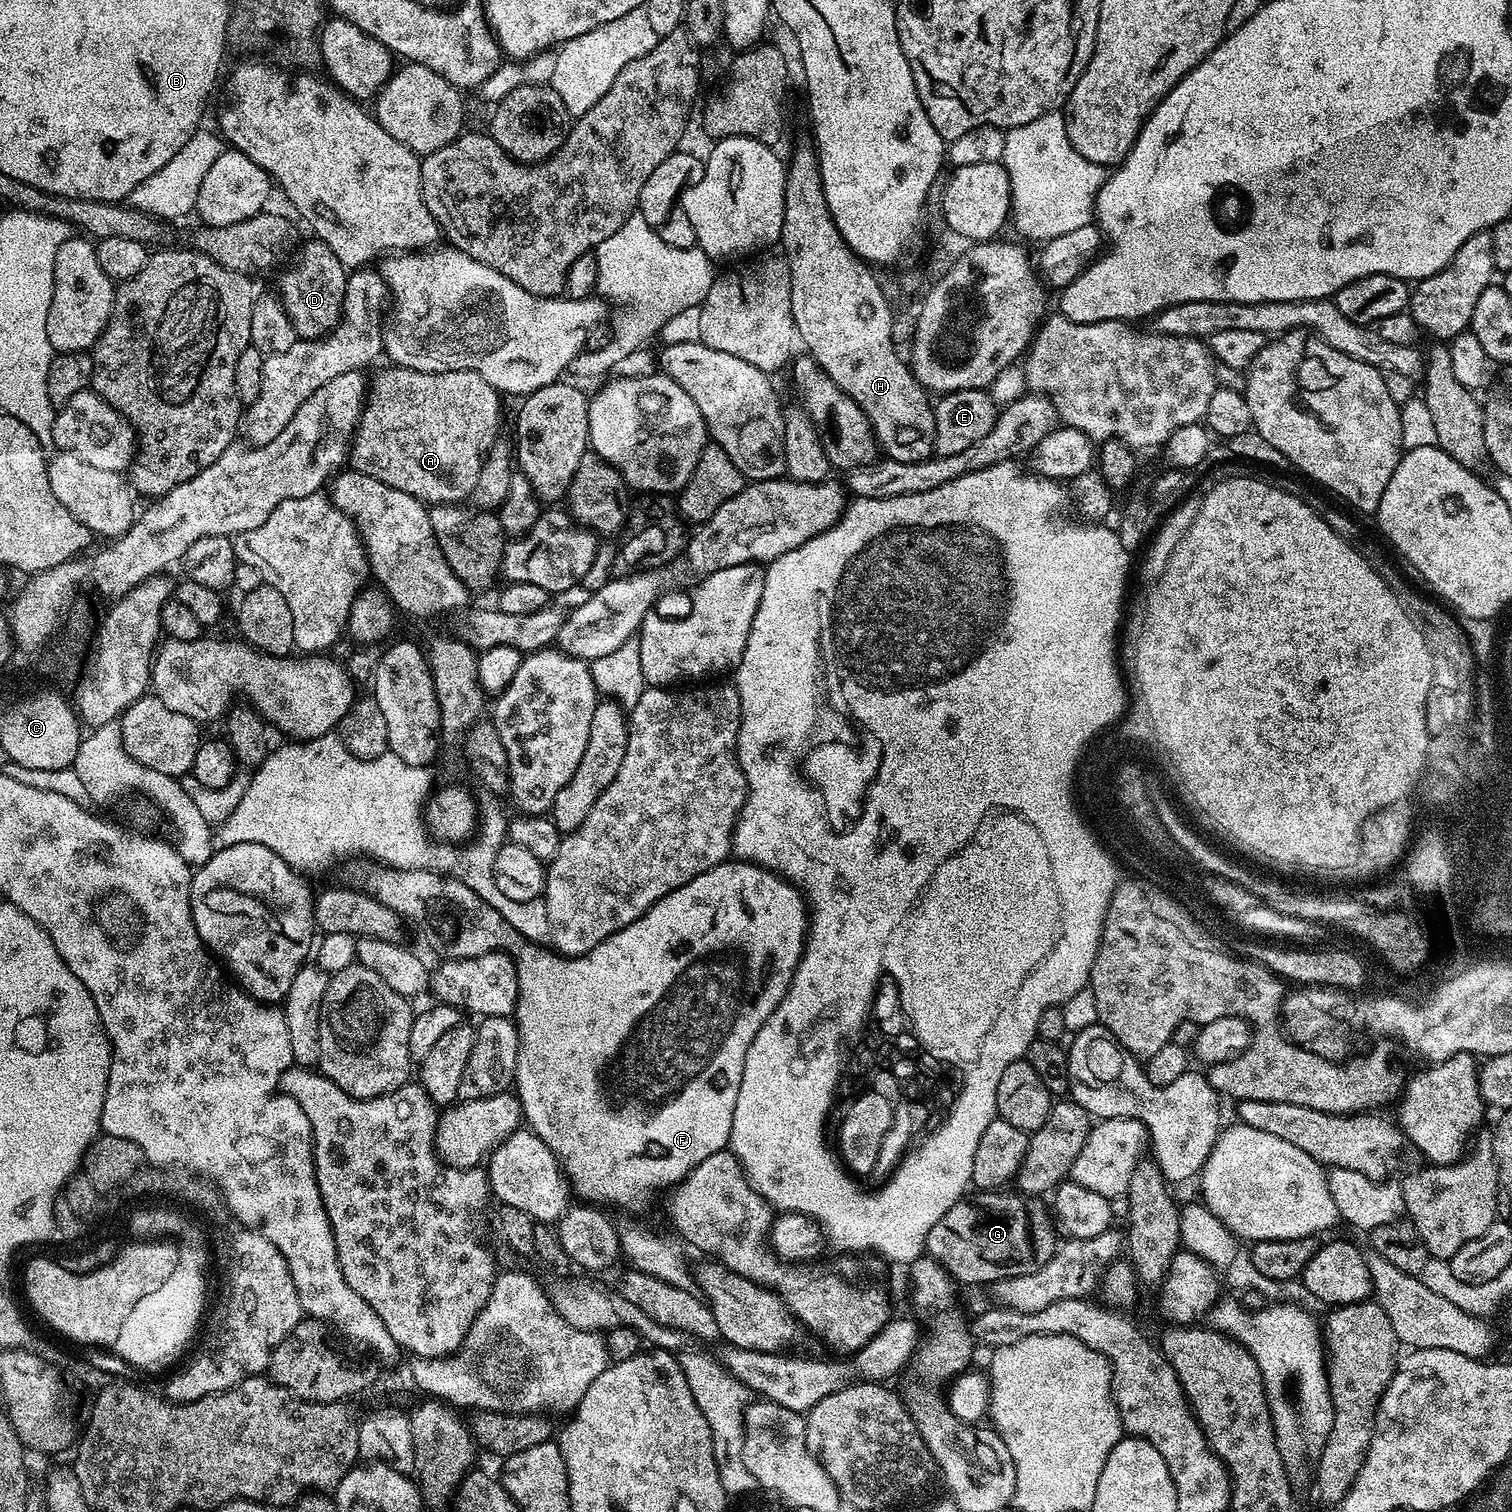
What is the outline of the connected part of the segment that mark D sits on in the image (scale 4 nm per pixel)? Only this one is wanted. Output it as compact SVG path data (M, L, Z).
M319 238L312 241L300 252L300 261L292 264L280 276L278 295L284 303L286 314L302 340L318 340L328 335L340 322L344 311L344 291L348 272L341 262Z

